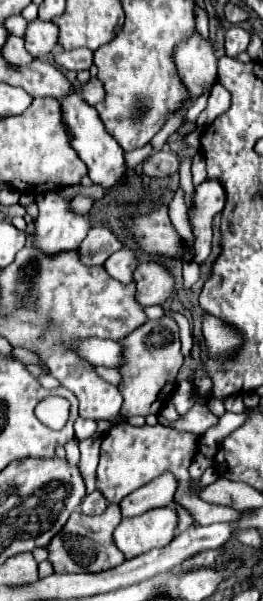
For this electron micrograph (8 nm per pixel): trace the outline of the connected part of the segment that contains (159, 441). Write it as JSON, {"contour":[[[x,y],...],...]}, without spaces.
{"contour":[[[118,423],[104,437],[102,447],[100,447],[100,461],[98,461],[96,470],[97,488],[105,499],[119,504],[126,495],[130,495],[138,487],[146,485],[162,471],[172,471],[180,481],[176,501],[180,505],[188,507],[188,511],[194,515],[194,519],[200,525],[210,525],[210,523],[218,523],[218,521],[234,521],[234,517],[238,517],[238,511],[234,511],[230,507],[210,505],[188,491],[188,479],[190,479],[188,467],[192,463],[192,457],[198,453],[198,439],[200,439],[198,435],[170,429],[162,423],[158,423],[154,427],[150,427],[150,425],[132,427],[128,423]]]}

